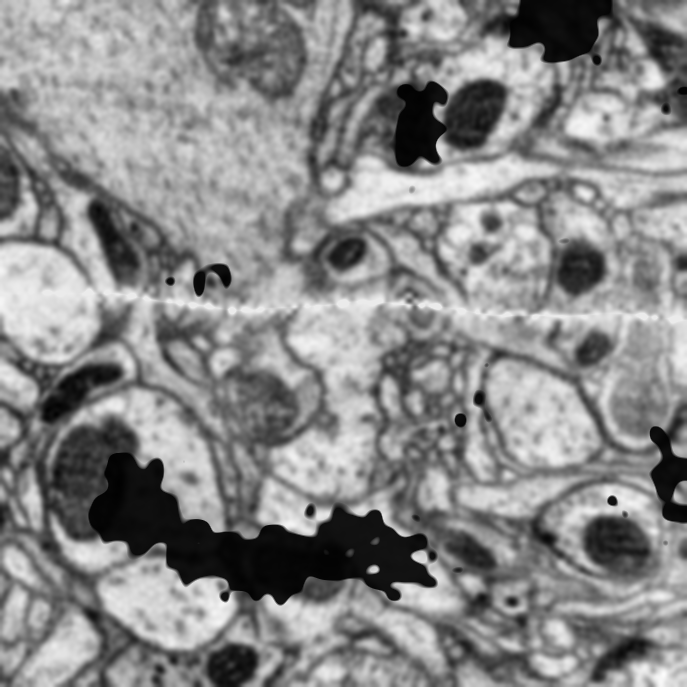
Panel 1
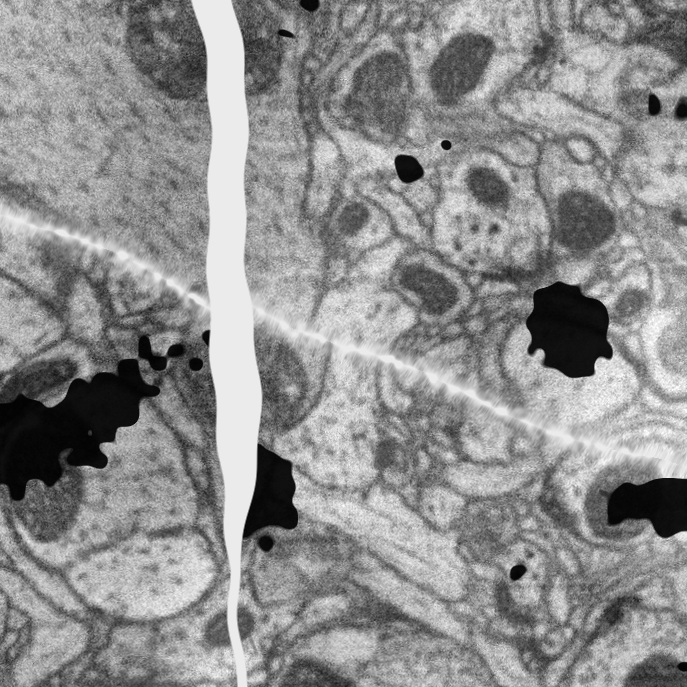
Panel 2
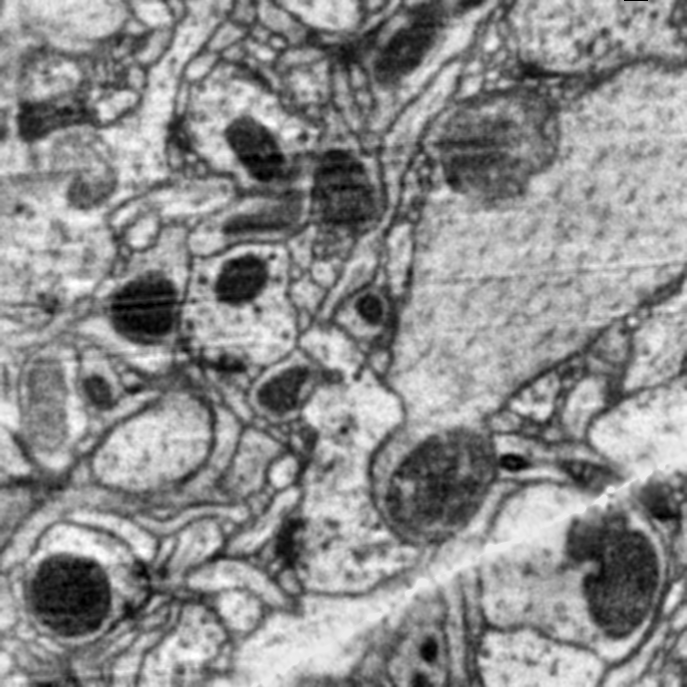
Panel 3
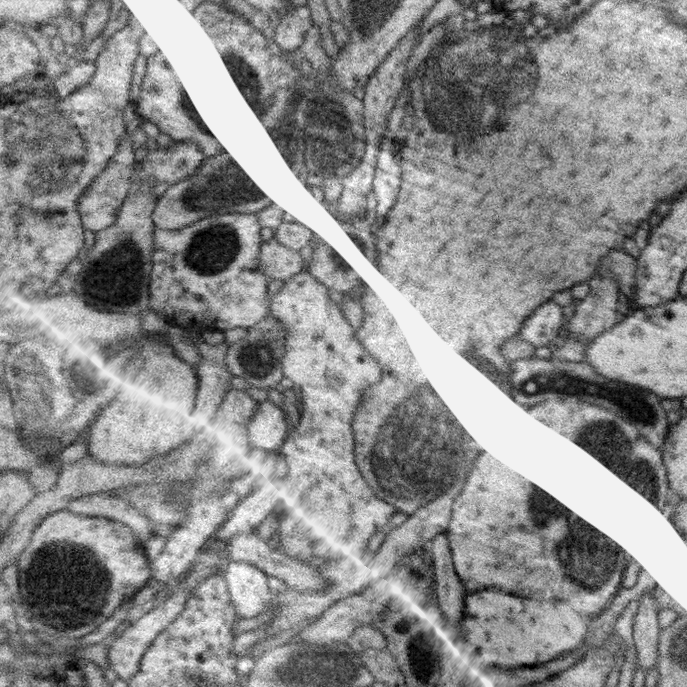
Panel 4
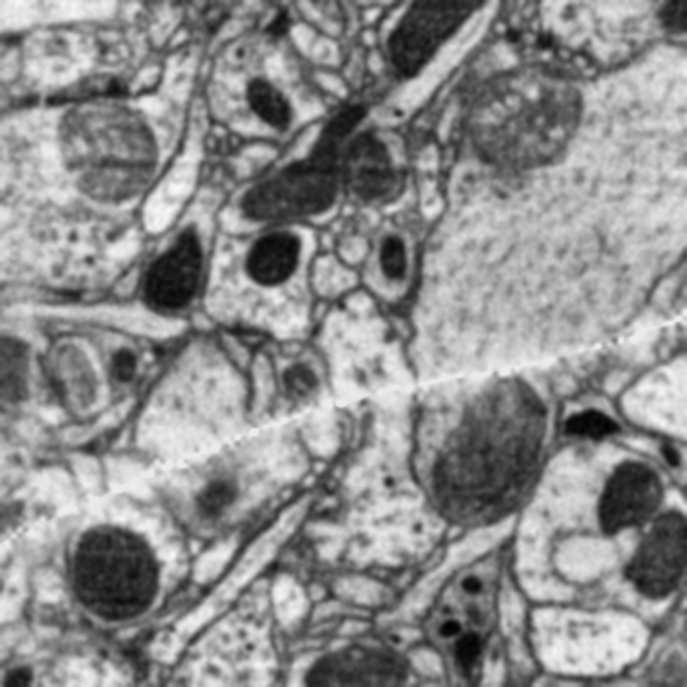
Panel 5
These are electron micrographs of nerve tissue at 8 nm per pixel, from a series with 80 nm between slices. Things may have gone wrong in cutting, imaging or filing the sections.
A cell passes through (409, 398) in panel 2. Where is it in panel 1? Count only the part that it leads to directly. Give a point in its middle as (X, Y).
(388, 390)

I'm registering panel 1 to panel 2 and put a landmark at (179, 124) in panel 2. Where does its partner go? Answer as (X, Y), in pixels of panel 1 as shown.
(234, 128)

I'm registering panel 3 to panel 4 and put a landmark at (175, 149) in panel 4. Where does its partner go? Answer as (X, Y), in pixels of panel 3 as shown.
(214, 174)

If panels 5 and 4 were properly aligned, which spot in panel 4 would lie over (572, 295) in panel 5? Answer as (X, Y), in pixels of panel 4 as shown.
(532, 257)

